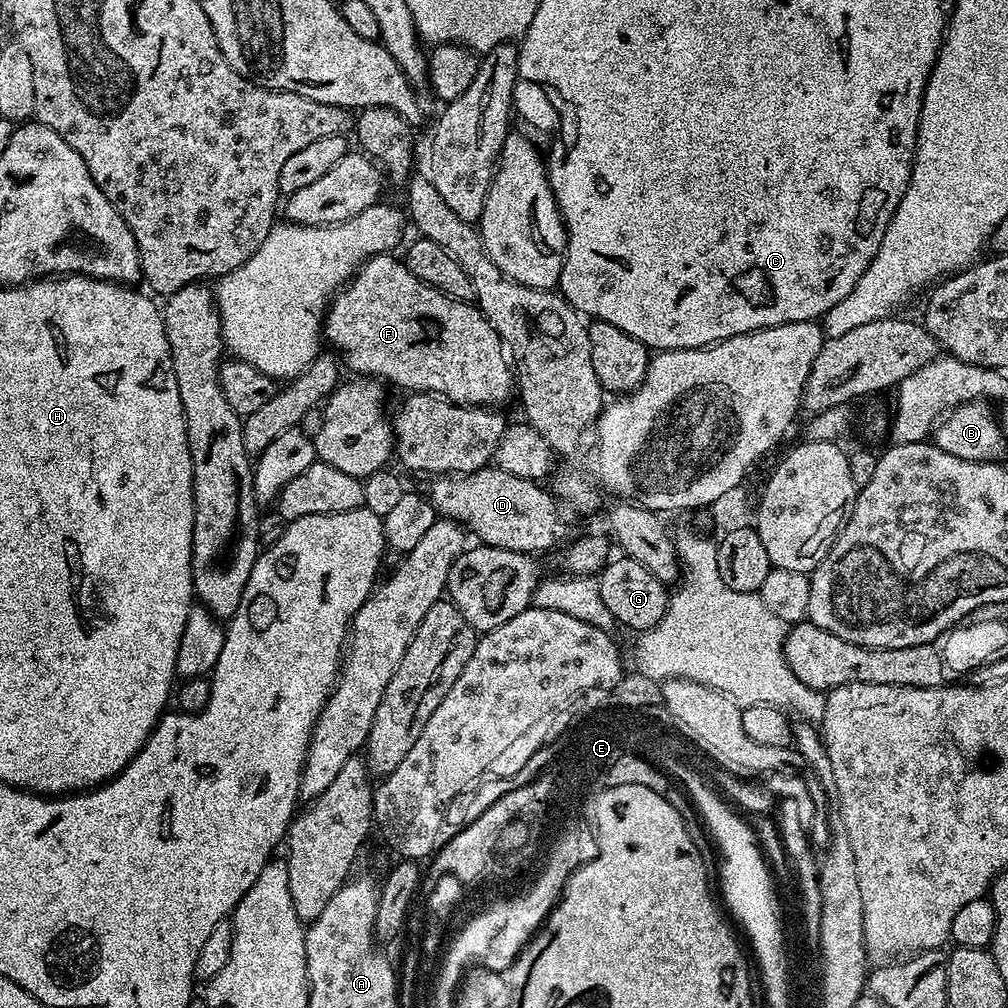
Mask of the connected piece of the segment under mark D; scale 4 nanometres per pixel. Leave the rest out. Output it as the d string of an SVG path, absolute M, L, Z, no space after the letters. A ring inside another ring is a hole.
M489 466L477 472L437 476L431 483L426 495L437 517L455 520L487 547L541 554L569 539L568 520L560 509L561 501L549 489L548 493L540 488L544 486L537 481L514 478L506 470Z

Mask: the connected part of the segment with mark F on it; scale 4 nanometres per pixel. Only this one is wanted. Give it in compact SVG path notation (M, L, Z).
M392 254L371 256L333 296L322 336L337 348L343 363L364 378L379 378L413 393L431 392L465 406L504 406L500 404L514 396L514 368L506 355L506 345L483 312L475 303L455 300L414 278L403 259Z

